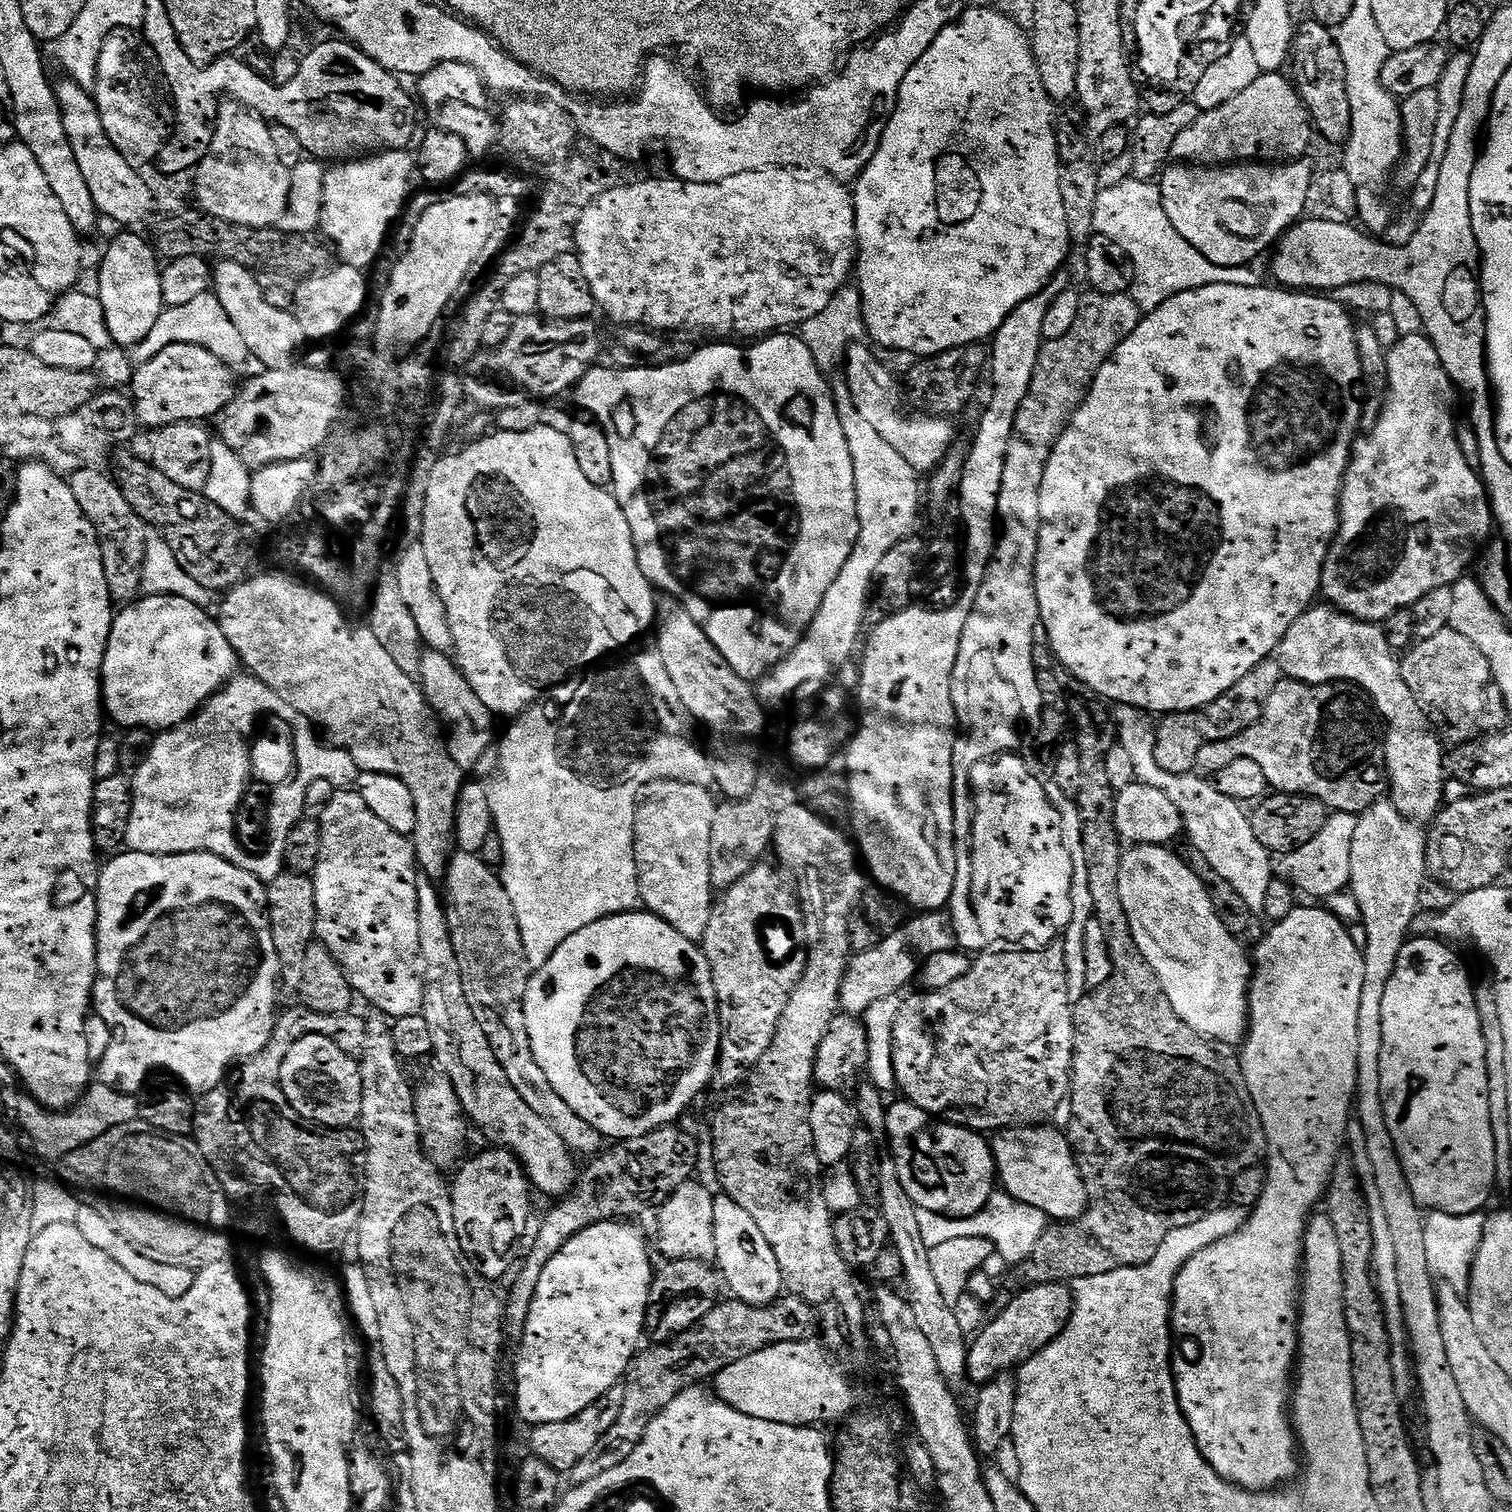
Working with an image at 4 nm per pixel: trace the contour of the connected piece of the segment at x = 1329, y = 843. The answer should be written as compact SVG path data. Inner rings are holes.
M1335 811L1310 842L1287 855L1287 875L1302 894L1304 892L1317 900L1323 900L1330 894L1345 891L1349 887L1350 842L1353 841L1358 820L1355 813Z

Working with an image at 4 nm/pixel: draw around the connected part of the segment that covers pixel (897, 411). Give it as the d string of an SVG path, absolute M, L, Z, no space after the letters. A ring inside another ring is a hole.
M854 342L845 352L844 367L846 366L846 377L844 377L844 383L850 390L851 400L858 410L858 414L862 414L864 421L870 422L870 426L874 426L874 430L879 436L889 446L894 446L894 450L898 450L898 454L902 454L902 458L906 458L906 462L910 462L910 466L916 469L917 473L931 474L935 472L936 467L948 457L949 452L953 451L954 444L952 444L952 439L956 436L955 430L952 429L953 421L942 416L931 416L925 412L909 410L906 407L901 383L899 386L893 374L878 360L871 350L874 351L865 343Z

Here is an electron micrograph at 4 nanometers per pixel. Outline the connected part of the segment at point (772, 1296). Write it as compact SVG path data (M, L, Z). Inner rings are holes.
M723 1194L714 1199L714 1250L715 1267L735 1299L763 1308L780 1299L784 1283L778 1258L774 1258L774 1250L770 1250L770 1242L766 1242L762 1230L758 1230L758 1222L754 1222L734 1198Z

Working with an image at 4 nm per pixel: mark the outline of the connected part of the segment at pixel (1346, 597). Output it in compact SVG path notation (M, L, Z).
M1419 334L1401 336L1397 344L1387 349L1388 359L1388 392L1380 417L1371 427L1369 436L1361 435L1352 446L1352 454L1348 461L1348 469L1344 475L1344 489L1340 491L1340 527L1336 530L1336 537L1332 539L1332 545L1328 547L1328 553L1324 559L1324 569L1320 579L1320 592L1325 596L1331 607L1352 616L1356 620L1369 622L1382 622L1390 614L1394 614L1400 608L1411 608L1422 598L1422 594L1430 594L1430 590L1446 588L1456 583L1473 567L1482 546L1489 543L1494 532L1494 517L1492 515L1492 501L1488 498L1488 490L1484 487L1484 481L1477 469L1466 462L1466 454L1462 454L1462 446L1458 446L1458 434L1456 433L1457 413L1452 413L1452 392L1454 385L1448 372L1442 366L1442 358L1438 358L1438 350L1431 344L1428 337Z

